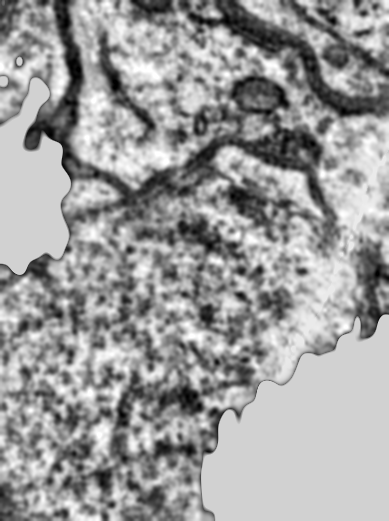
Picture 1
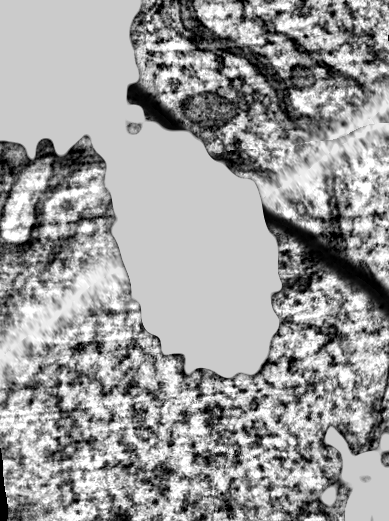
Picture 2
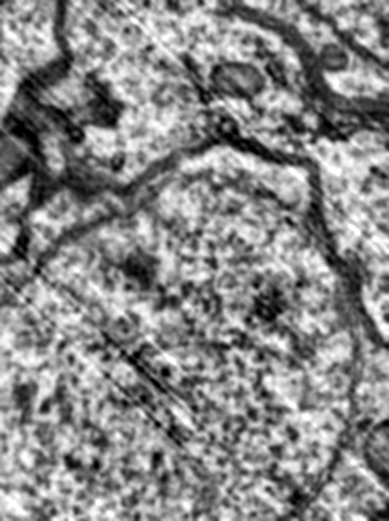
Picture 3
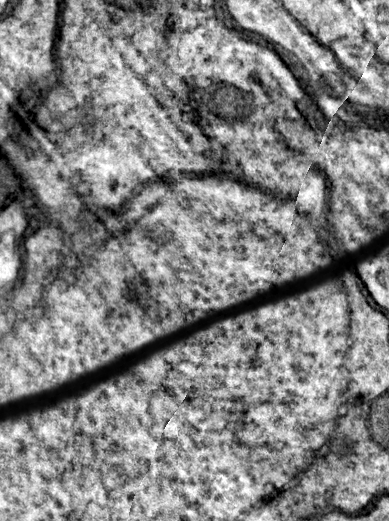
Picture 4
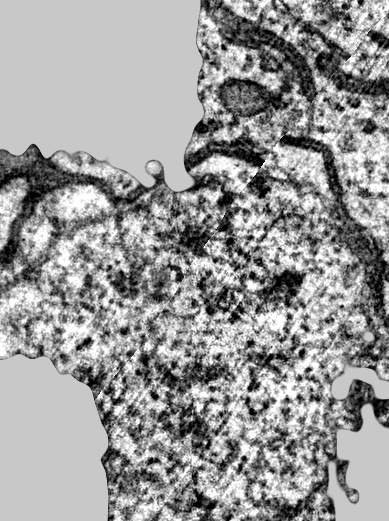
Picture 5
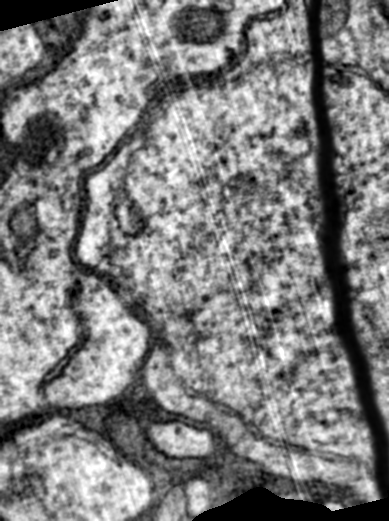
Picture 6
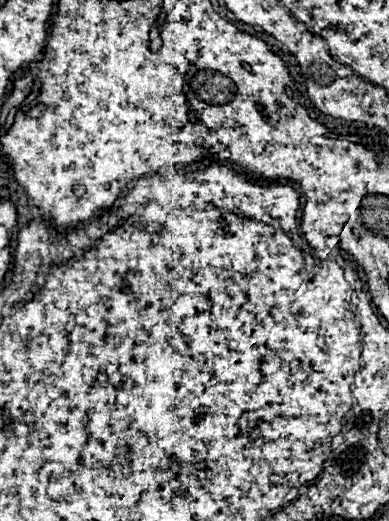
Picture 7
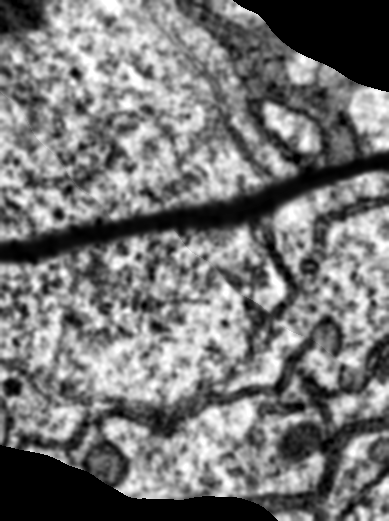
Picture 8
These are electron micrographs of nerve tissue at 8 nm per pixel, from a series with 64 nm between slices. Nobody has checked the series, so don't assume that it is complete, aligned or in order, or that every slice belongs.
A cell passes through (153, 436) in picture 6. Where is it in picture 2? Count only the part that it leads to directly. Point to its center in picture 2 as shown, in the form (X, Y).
(20, 216)

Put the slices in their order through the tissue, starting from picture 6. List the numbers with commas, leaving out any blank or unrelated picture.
6, 8, 1, 5, 2, 3, 4, 7

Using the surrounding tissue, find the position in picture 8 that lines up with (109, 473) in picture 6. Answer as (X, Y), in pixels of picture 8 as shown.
(376, 133)

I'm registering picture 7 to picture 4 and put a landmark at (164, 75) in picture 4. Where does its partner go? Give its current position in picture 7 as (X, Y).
(157, 66)

